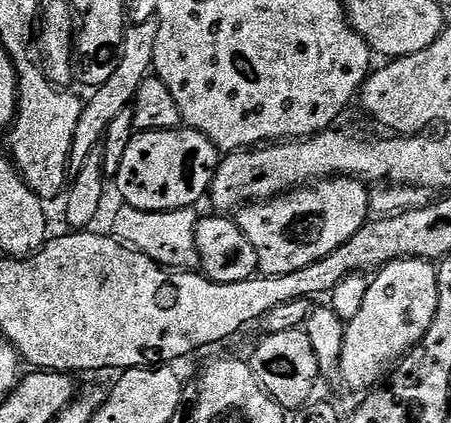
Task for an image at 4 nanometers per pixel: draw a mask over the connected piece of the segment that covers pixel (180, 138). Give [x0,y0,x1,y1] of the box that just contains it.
[113,129,221,211]

